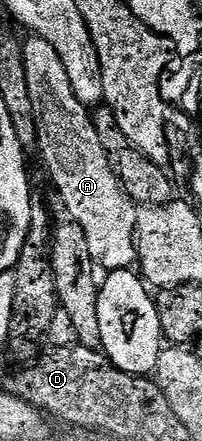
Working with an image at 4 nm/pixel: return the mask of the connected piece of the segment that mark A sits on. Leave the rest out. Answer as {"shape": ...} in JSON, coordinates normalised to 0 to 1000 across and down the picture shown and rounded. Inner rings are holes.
{"shape":[[[149,82],[109,95],[119,161],[134,166],[139,211],[153,218],[188,293],[188,338],[198,361],[228,374],[287,429],[282,447],[327,465],[327,483],[361,494],[396,517],[416,517],[416,535],[436,540],[436,571],[465,583],[510,615],[639,612],[668,601],[683,580],[673,533],[683,526],[683,481],[673,465],[584,408],[584,397],[545,379],[535,354],[495,327],[495,308],[465,288],[465,270],[431,234],[401,231],[356,200],[356,181],[337,181],[337,163],[317,154],[317,136],[238,91]]]}

